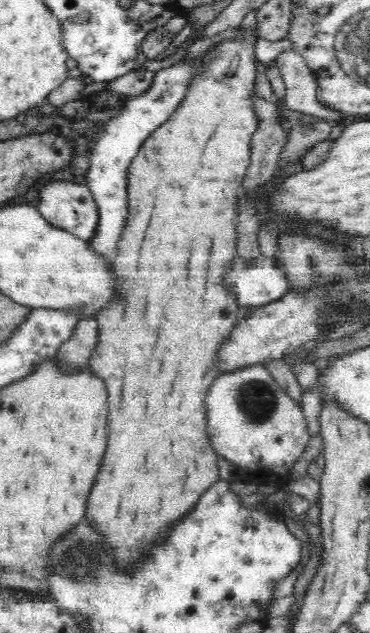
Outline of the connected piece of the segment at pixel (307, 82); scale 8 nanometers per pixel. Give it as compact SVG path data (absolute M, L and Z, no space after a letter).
M283 51L277 59L277 66L286 85L286 106L299 113L306 113L313 117L333 123L335 119L342 119L341 112L319 103L317 99L317 80L309 66L305 65L303 56L297 51Z

